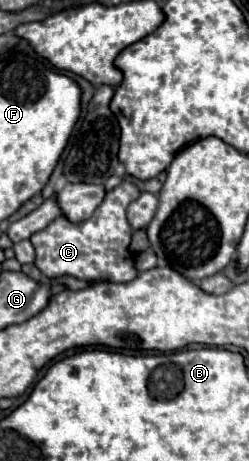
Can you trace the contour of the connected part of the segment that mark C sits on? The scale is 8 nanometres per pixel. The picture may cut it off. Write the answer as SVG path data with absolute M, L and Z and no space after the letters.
M122 182L112 192L106 194L102 204L94 214L80 222L70 224L66 218L56 218L44 230L30 236L30 242L36 248L36 266L38 270L54 280L60 276L74 276L80 280L110 280L110 282L130 282L136 278L134 258L128 252L132 228L126 220L126 208L140 196L140 190L132 182Z

